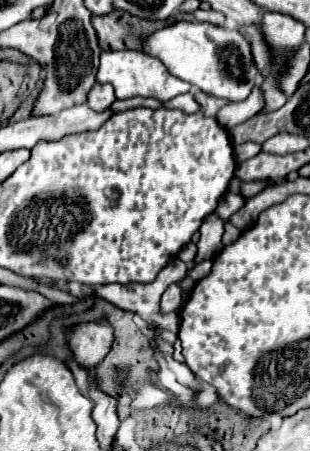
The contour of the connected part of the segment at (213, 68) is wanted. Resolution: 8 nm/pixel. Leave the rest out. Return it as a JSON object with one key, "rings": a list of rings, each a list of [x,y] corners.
{"rings":[[[176,22],[162,28],[144,40],[144,52],[160,58],[176,78],[230,102],[246,100],[258,76],[248,40],[240,30],[224,30],[206,22]]]}

